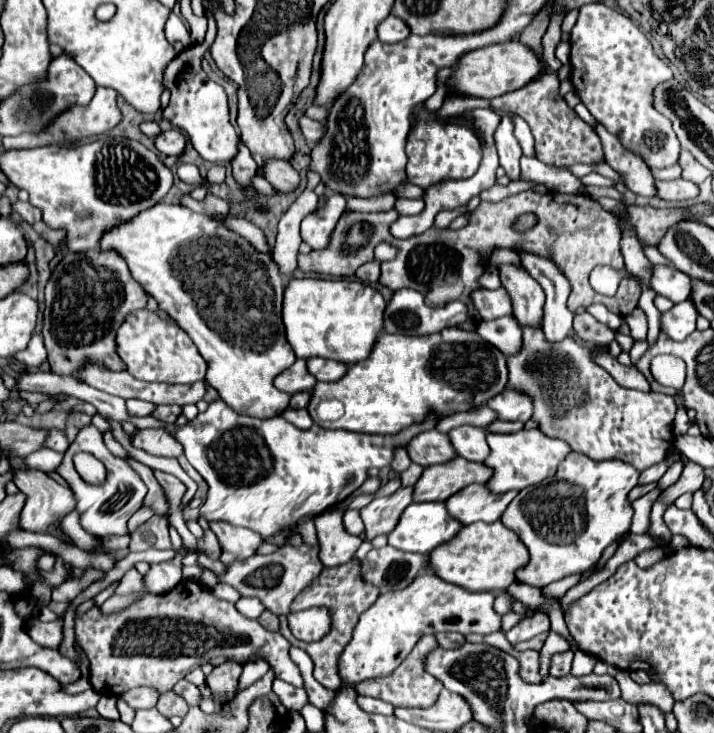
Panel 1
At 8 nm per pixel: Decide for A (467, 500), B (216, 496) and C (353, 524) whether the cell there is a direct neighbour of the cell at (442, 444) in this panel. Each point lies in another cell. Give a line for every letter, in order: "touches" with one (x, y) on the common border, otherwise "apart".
A: apart
B: touches (419, 433)
C: apart

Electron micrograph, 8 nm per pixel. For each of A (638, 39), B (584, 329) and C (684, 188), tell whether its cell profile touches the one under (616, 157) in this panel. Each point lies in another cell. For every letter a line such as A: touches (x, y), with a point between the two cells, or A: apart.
A: touches (623, 145)
B: apart
C: touches (656, 188)

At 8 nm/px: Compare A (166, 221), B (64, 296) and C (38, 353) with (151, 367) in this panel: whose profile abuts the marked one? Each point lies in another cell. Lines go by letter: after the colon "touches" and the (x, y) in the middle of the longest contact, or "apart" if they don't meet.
A: touches (195, 347)
B: touches (115, 338)
C: apart

